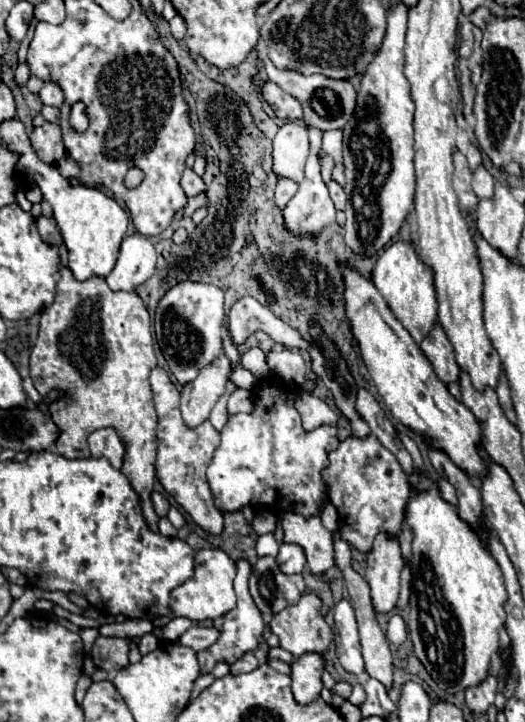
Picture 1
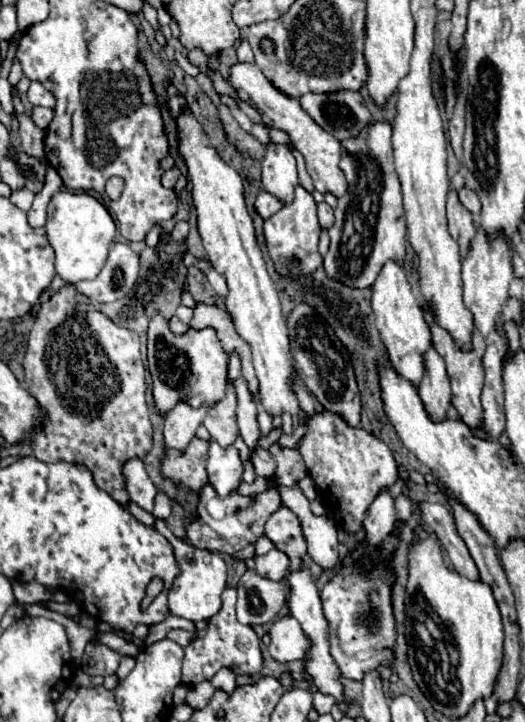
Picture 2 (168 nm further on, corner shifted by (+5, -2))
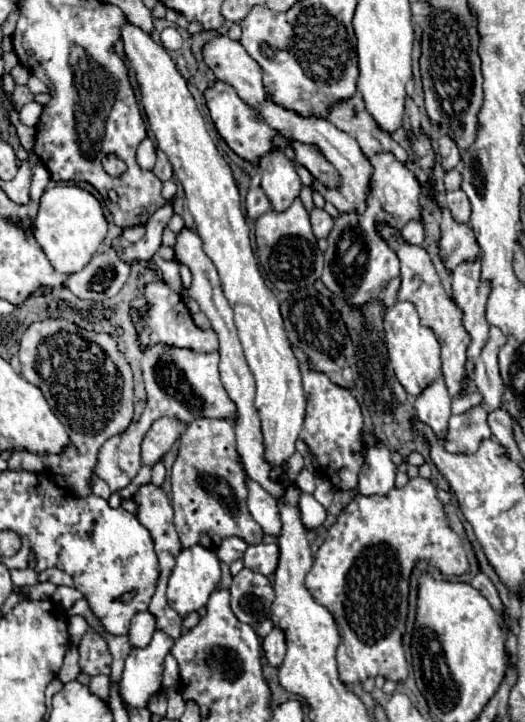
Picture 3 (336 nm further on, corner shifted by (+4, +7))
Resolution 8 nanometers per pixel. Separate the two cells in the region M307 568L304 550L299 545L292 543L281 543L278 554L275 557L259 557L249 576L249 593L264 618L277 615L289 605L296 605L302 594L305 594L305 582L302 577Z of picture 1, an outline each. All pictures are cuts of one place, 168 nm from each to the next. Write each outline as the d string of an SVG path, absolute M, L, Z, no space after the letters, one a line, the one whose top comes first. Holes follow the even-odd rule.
M281 543L275 560L276 565L284 574L302 574L307 568L304 550L299 545L293 545L292 543Z
M264 556L259 557L255 565L252 566L249 576L249 593L256 608L260 610L260 614L264 618L270 618L289 605L296 605L297 601L300 601L302 594L305 594L305 582L302 574L284 574L276 565L275 557Z

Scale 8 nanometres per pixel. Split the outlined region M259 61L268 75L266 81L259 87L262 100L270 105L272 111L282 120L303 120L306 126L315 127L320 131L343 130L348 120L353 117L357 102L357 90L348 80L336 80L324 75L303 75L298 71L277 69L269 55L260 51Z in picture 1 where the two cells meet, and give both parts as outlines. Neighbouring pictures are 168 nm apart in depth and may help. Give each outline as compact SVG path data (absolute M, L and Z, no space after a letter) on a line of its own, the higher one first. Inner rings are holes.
M264 49L260 51L259 61L262 62L263 69L270 81L278 84L284 92L300 101L303 108L302 120L309 128L315 127L323 132L343 130L348 120L353 117L357 102L357 90L350 81L331 79L319 74L305 76L298 71L277 69L270 61L269 55L264 53Z
M266 81L259 87L262 100L270 105L272 111L282 120L297 121L303 118L303 108L300 101L284 92L278 84Z

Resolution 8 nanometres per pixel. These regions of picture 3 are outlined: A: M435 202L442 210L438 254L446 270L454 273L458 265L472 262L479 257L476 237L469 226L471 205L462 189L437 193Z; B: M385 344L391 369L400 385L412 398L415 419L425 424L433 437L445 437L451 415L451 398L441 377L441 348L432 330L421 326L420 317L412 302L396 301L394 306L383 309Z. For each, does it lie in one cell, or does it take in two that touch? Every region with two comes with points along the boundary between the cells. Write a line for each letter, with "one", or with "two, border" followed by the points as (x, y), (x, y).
A: two, border (445, 193), (445, 204), (451, 215), (458, 222), (468, 223)
B: two, border (440, 377), (432, 381), (418, 395), (412, 398)

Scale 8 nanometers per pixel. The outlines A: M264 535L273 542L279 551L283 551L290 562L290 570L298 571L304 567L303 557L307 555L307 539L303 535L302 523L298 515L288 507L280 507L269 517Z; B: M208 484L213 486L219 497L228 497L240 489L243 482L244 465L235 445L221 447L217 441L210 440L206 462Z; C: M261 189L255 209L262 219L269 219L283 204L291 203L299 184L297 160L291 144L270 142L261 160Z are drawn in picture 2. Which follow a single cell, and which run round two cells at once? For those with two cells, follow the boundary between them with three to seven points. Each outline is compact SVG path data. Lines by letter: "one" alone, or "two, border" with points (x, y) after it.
A: one
B: one
C: two, border (261, 189), (275, 194), (284, 203)

